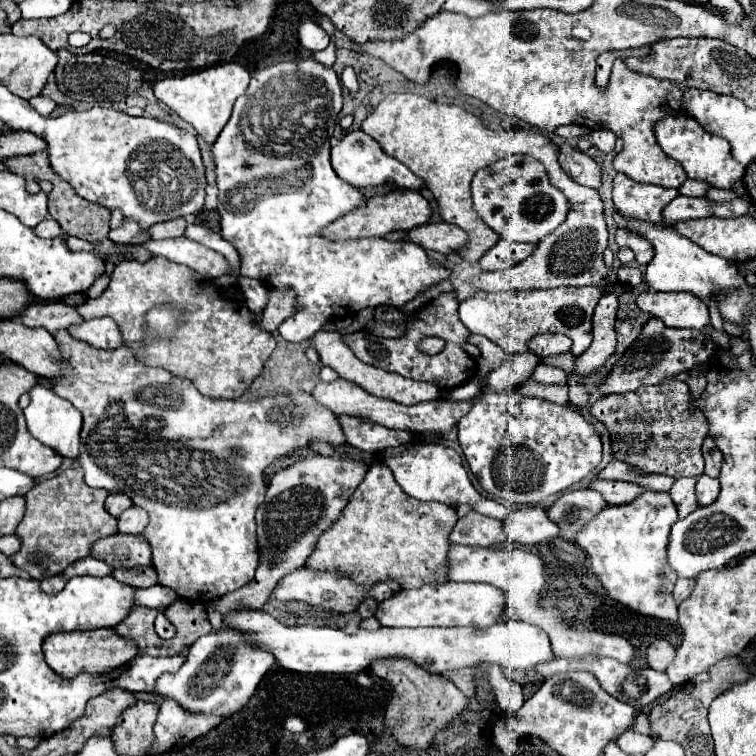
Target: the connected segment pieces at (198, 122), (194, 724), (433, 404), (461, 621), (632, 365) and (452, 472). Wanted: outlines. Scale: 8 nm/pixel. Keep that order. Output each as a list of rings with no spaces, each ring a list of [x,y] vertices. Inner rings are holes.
[[[224,62],[218,64],[218,68],[208,68],[204,72],[162,78],[154,84],[154,94],[182,120],[188,120],[196,128],[198,136],[202,136],[202,140],[212,146],[228,122],[236,98],[246,92],[248,82],[250,82],[250,74],[246,68],[242,68],[236,62]]]
[[[162,700],[160,712],[154,724],[154,742],[148,754],[162,754],[172,748],[180,748],[198,740],[216,728],[222,722],[222,716],[198,714],[180,708],[174,700]]]
[[[336,378],[332,382],[318,382],[312,390],[312,396],[318,404],[332,410],[334,416],[356,416],[356,418],[370,420],[386,428],[408,430],[408,432],[440,432],[440,434],[446,434],[468,412],[472,404],[470,400],[460,402],[460,404],[450,402],[450,400],[430,400],[430,402],[420,402],[416,406],[400,406],[398,402],[376,398],[368,394],[366,390],[362,390],[358,384],[344,378]]]
[[[446,582],[436,586],[422,586],[416,590],[400,590],[396,596],[378,604],[376,618],[382,626],[478,626],[496,624],[506,606],[506,596],[492,584]]]
[[[650,318],[638,340],[626,350],[626,354],[620,358],[620,362],[612,368],[608,378],[600,382],[600,392],[604,394],[620,394],[636,390],[644,384],[660,384],[664,378],[682,374],[692,370],[694,364],[704,364],[714,354],[714,344],[700,332],[692,328],[668,328],[658,318]]]
[[[412,442],[412,444],[404,444],[398,448],[388,448],[382,452],[384,454],[384,464],[392,470],[396,482],[402,486],[402,490],[418,500],[438,500],[444,502],[448,506],[460,506],[460,504],[472,504],[476,512],[490,516],[490,518],[498,518],[504,520],[508,516],[506,506],[502,506],[496,500],[488,500],[484,496],[480,496],[476,492],[476,488],[472,486],[468,472],[462,466],[462,458],[446,444],[442,442],[428,442],[428,444],[420,444],[420,442]]]

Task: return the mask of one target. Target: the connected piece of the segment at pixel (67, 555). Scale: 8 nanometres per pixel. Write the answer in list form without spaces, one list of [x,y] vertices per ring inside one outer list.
[[[68,468],[54,478],[38,482],[26,498],[26,514],[16,530],[22,538],[22,548],[10,560],[26,570],[32,578],[44,580],[64,572],[70,564],[90,554],[90,546],[104,536],[116,532],[116,518],[104,510],[104,500],[110,492],[88,488],[80,468]]]

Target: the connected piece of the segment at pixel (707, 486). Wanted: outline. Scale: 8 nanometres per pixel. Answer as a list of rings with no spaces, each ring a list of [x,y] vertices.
[[[706,474],[698,476],[698,484],[696,484],[696,494],[698,494],[698,502],[700,506],[708,506],[718,498],[720,492],[720,484],[716,478],[710,478]]]

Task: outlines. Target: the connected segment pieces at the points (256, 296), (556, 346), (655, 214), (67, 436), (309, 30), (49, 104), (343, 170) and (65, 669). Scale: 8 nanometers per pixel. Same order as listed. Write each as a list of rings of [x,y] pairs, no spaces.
[[[240,276],[238,282],[242,286],[242,294],[244,294],[244,302],[246,302],[248,310],[254,312],[256,316],[260,316],[260,312],[268,304],[268,288],[260,280],[244,278],[244,276]]]
[[[542,334],[530,340],[530,350],[536,352],[540,358],[564,354],[570,350],[570,346],[572,346],[572,340],[564,334]]]
[[[616,174],[614,178],[612,200],[616,210],[622,212],[622,216],[634,216],[636,220],[646,222],[664,222],[662,208],[664,204],[670,204],[670,200],[674,200],[676,196],[678,190],[674,188],[638,184],[636,180],[630,180],[622,174]]]
[[[36,384],[30,390],[30,404],[24,408],[26,424],[30,434],[40,440],[42,444],[50,446],[64,458],[76,458],[80,446],[80,428],[82,428],[82,414],[64,398],[56,396],[50,388]]]
[[[306,22],[306,24],[302,24],[302,26],[298,28],[298,40],[300,40],[302,48],[306,48],[306,50],[310,50],[310,52],[322,50],[322,48],[328,46],[328,36],[326,36],[326,32],[324,32],[320,26],[312,24],[312,22]]]
[[[36,96],[36,98],[30,98],[30,106],[32,106],[32,108],[36,108],[36,110],[38,110],[38,114],[48,116],[48,114],[52,114],[52,112],[54,112],[56,102],[54,102],[54,100],[50,100],[50,98],[46,98],[46,96]]]
[[[362,130],[348,132],[340,140],[340,144],[332,148],[332,168],[338,174],[338,178],[342,178],[344,182],[348,182],[348,184],[352,184],[356,188],[374,188],[374,186],[388,184],[390,188],[416,190],[418,192],[418,190],[422,190],[426,186],[426,182],[420,176],[414,176],[414,172],[410,172],[402,162],[388,156],[380,148],[380,144]]]
[[[112,628],[88,630],[88,632],[70,632],[70,634],[52,634],[44,640],[44,656],[48,666],[62,678],[74,678],[78,674],[108,674],[138,654],[138,648],[132,640],[124,640],[112,632]]]

